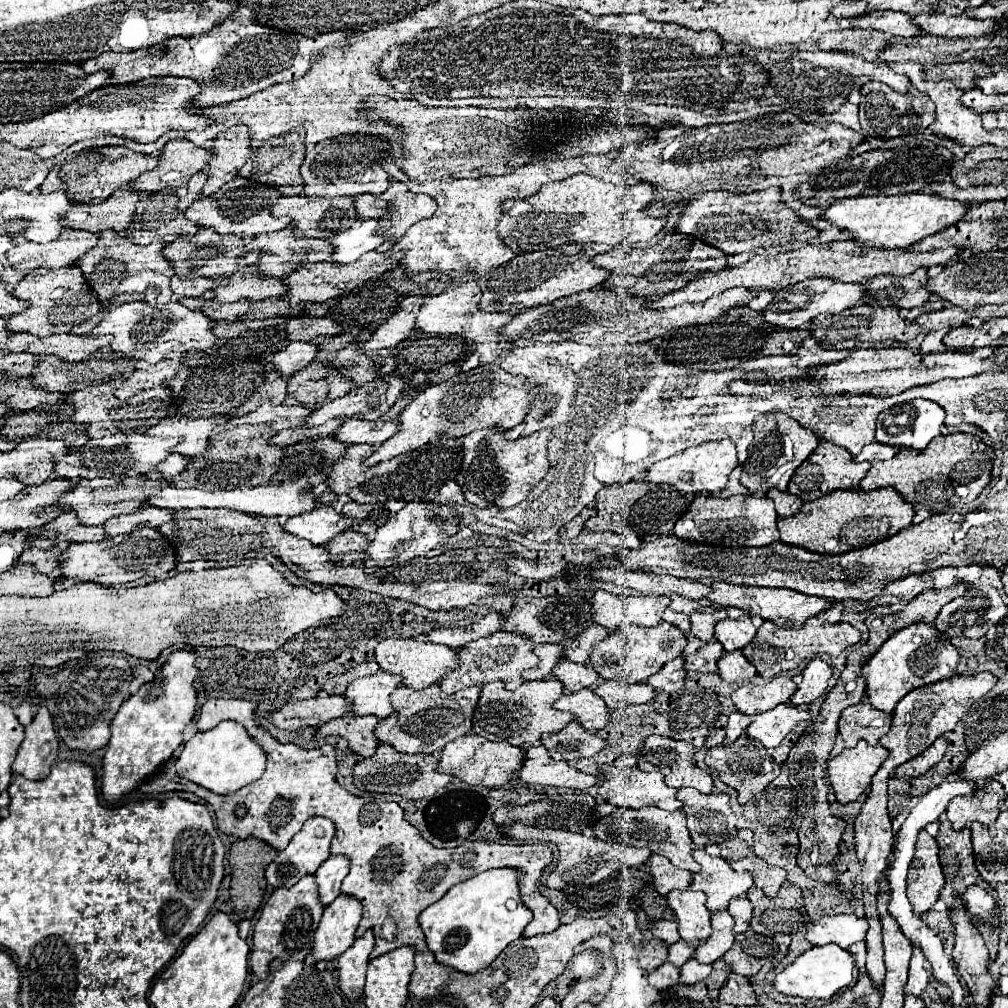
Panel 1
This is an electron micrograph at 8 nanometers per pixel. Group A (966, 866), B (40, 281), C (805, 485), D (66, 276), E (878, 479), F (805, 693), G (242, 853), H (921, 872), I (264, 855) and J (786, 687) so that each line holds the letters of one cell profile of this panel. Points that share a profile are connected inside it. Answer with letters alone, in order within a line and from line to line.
A
B D
C
E
F
G I
H
J

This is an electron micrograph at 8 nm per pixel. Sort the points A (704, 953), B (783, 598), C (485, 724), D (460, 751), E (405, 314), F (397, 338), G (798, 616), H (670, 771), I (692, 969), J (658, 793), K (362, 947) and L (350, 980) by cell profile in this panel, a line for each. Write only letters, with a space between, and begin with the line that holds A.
A
B G
C
D
E F
H
I
J
K L

